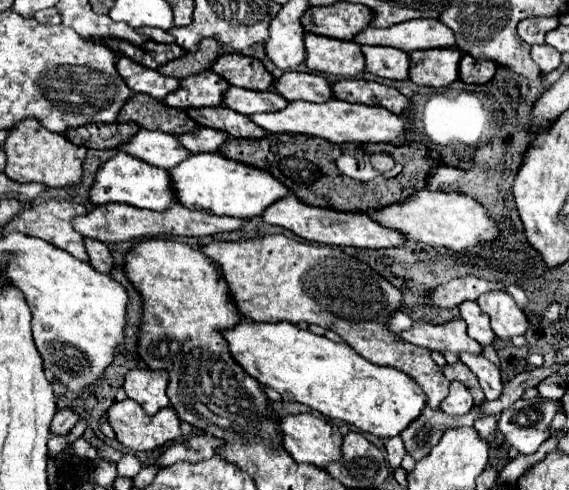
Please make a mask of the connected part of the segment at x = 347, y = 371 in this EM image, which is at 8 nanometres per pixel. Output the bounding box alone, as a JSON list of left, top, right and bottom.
[222,322,426,438]

